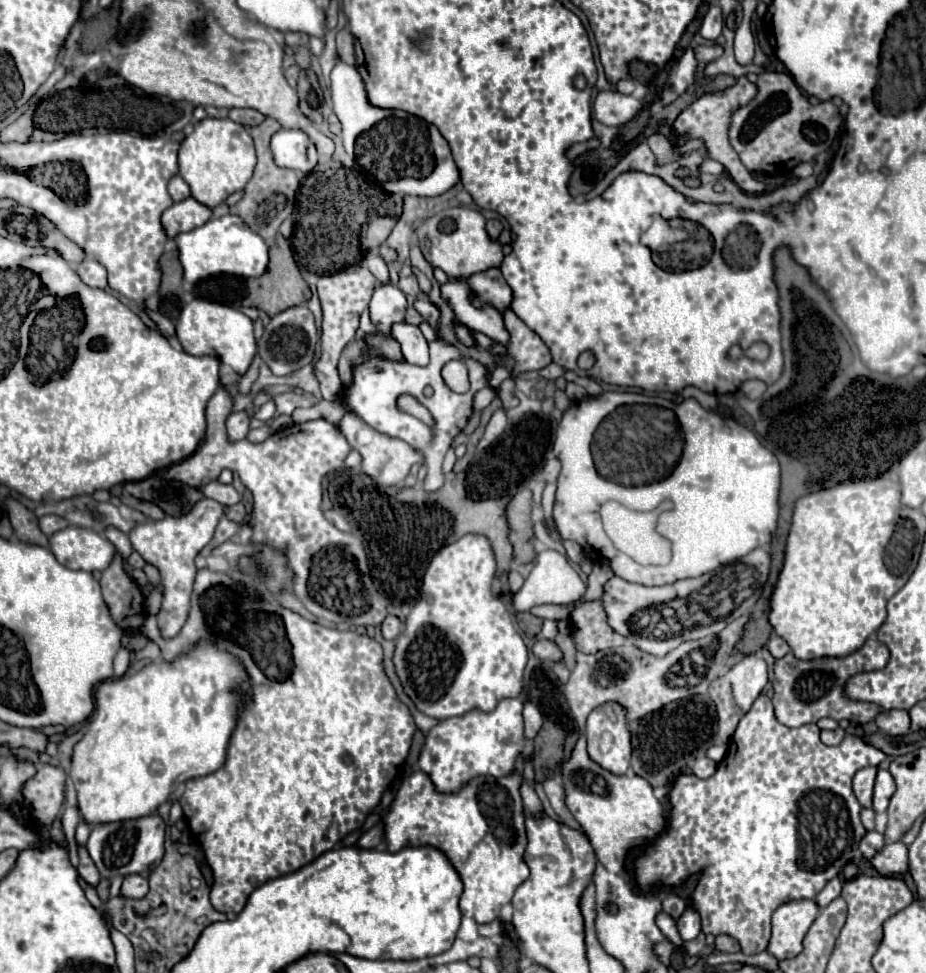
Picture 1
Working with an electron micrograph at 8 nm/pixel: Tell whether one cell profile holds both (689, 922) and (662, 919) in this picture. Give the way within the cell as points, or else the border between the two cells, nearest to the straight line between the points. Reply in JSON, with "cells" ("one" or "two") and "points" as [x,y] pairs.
{"cells":"two","points":[[676,921],[679,936],[681,936],[684,942]]}

